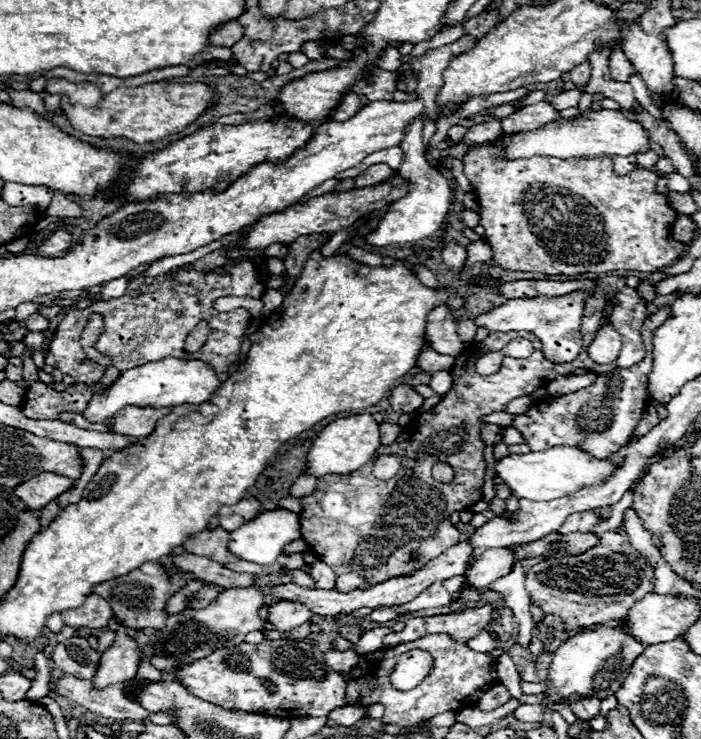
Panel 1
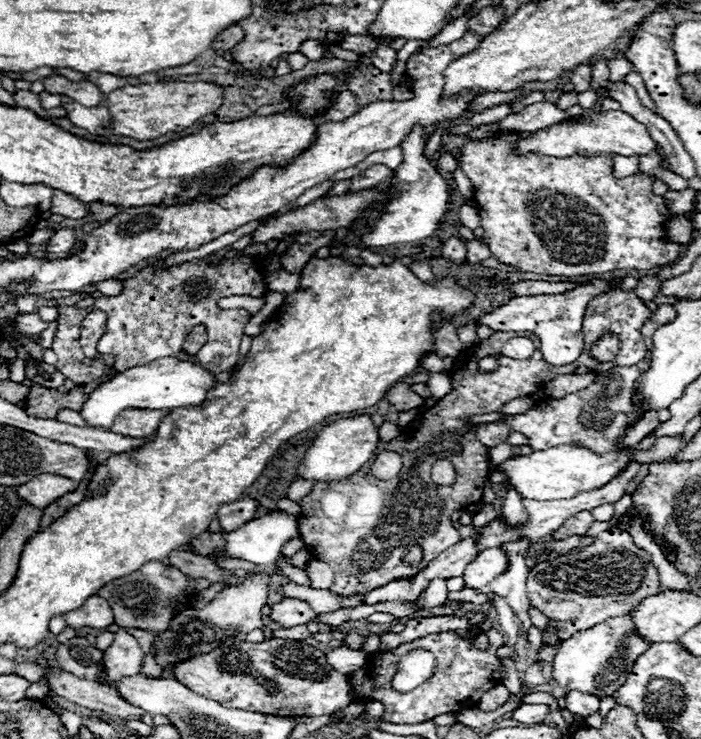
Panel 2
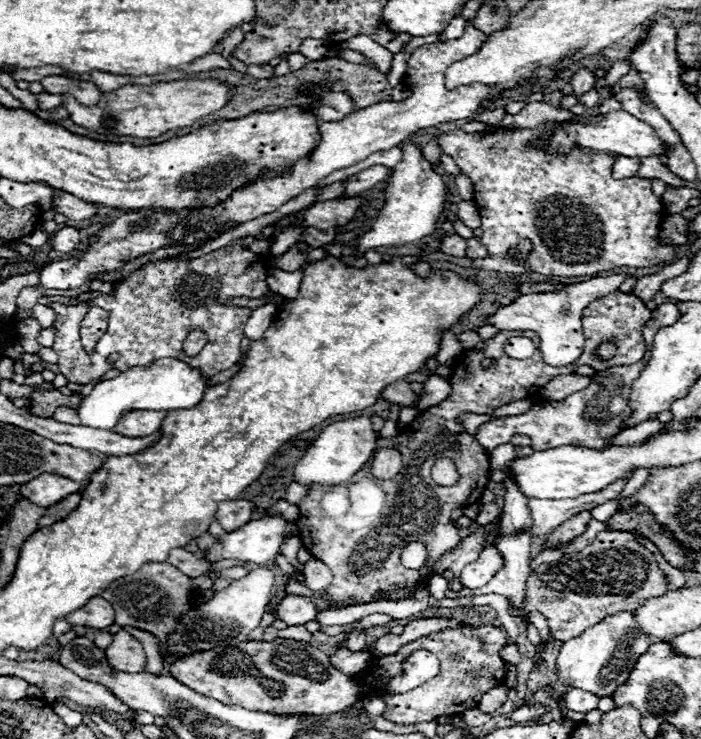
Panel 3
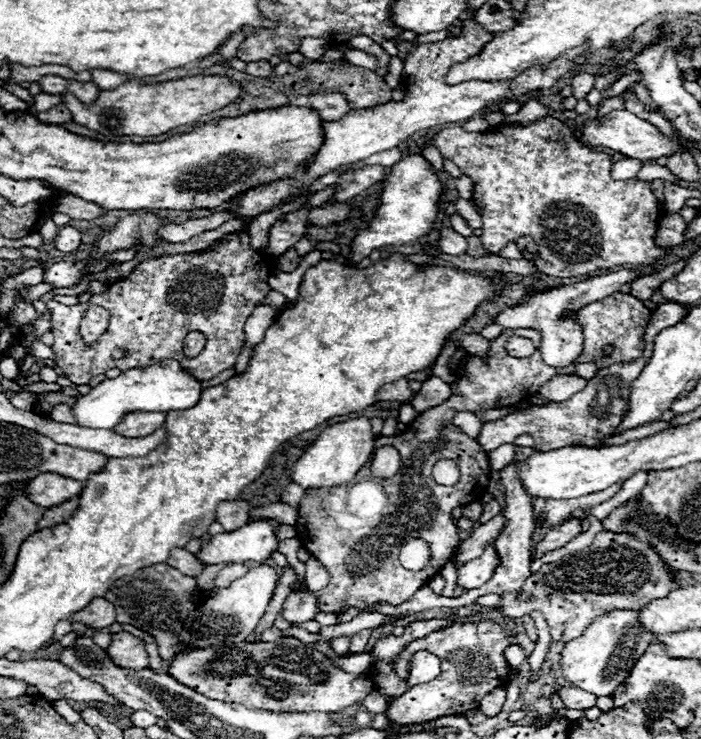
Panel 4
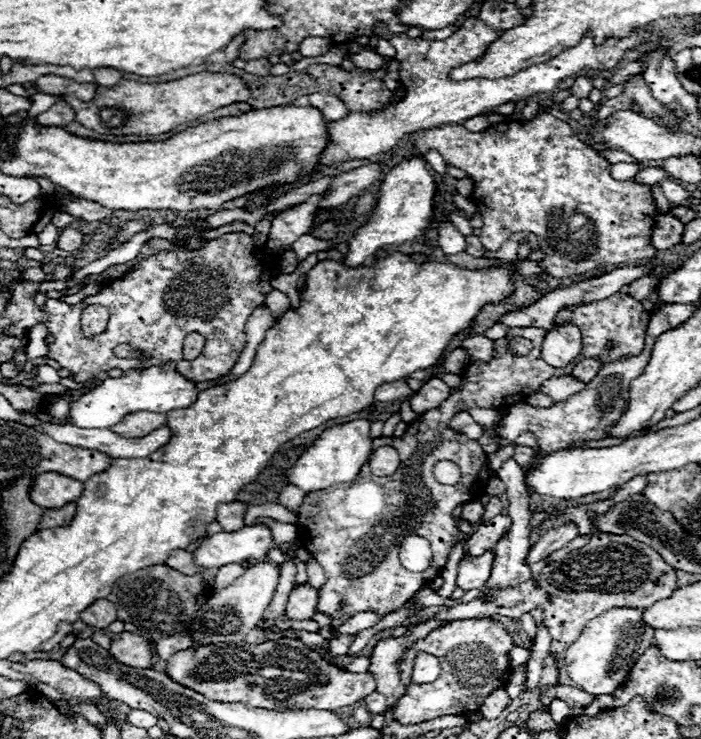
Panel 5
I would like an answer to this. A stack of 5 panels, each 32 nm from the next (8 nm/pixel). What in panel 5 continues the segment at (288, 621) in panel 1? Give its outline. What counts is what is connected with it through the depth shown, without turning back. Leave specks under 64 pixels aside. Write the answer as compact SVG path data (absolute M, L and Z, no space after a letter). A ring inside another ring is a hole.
M300 584L288 596L286 618L288 620L312 620L312 616L318 612L316 604L318 604L318 592L308 584Z

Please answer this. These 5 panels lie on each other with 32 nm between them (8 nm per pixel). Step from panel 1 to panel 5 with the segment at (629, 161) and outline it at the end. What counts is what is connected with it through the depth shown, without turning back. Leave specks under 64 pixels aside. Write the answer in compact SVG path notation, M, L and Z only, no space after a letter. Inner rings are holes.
M638 160L636 162L618 162L618 164L612 164L610 172L616 180L630 180L638 174L638 166L640 166Z

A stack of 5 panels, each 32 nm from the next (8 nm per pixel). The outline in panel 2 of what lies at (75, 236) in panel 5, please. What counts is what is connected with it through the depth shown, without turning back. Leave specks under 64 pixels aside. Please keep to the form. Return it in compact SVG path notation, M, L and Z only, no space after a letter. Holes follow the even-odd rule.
M60 228L48 240L46 254L66 254L74 248L76 242L78 242L78 238L76 238L76 232L72 228Z

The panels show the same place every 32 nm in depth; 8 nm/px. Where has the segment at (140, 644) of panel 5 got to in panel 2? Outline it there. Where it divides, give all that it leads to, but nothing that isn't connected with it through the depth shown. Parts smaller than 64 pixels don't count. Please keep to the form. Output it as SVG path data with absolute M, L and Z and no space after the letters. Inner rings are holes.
M120 628L116 632L116 638L112 642L112 646L108 650L104 650L104 658L102 658L102 672L100 672L100 682L104 684L104 680L108 678L110 682L118 682L124 676L134 676L140 672L142 660L144 660L144 652L140 648L140 644L136 642L134 636L130 636L124 628Z

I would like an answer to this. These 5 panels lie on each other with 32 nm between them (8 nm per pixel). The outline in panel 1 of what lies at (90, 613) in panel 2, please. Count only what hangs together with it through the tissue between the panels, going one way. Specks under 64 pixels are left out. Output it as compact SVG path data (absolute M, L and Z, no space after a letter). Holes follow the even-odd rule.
M90 594L80 608L66 610L62 620L74 628L106 628L112 618L112 608L108 600L98 594Z

